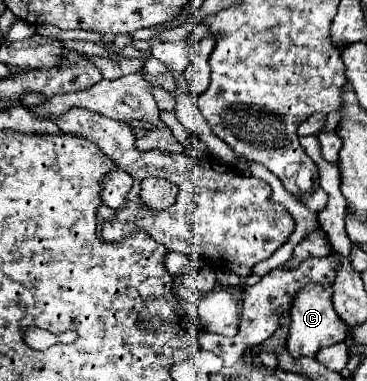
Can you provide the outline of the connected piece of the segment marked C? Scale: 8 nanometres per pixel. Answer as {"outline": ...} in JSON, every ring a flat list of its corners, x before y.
{"outline":[[314,283,314,287,304,287,304,291,300,291,294,297,294,307,290,315,292,315,292,325,288,329,286,349,290,351,292,357,314,357,320,347,344,341,348,335,346,323,336,315,332,307,330,287,318,287,318,283]]}

